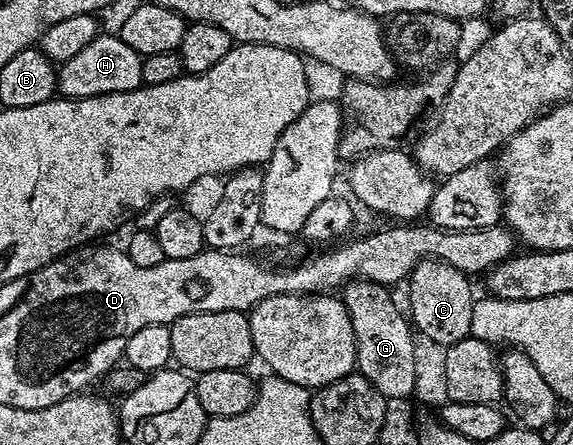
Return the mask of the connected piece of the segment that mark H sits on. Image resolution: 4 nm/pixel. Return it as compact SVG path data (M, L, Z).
M102 33L80 50L70 61L59 64L56 73L56 85L59 94L66 99L85 99L98 97L110 93L134 91L142 84L142 65L144 56L139 55L126 41L122 41L119 34Z

